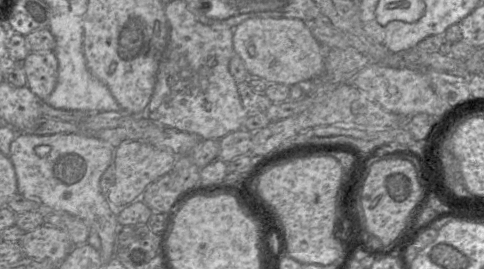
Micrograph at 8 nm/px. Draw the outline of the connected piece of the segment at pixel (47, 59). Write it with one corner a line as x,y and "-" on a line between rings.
54,51
30,52
21,64
27,77
26,86
45,100
57,84
58,60

